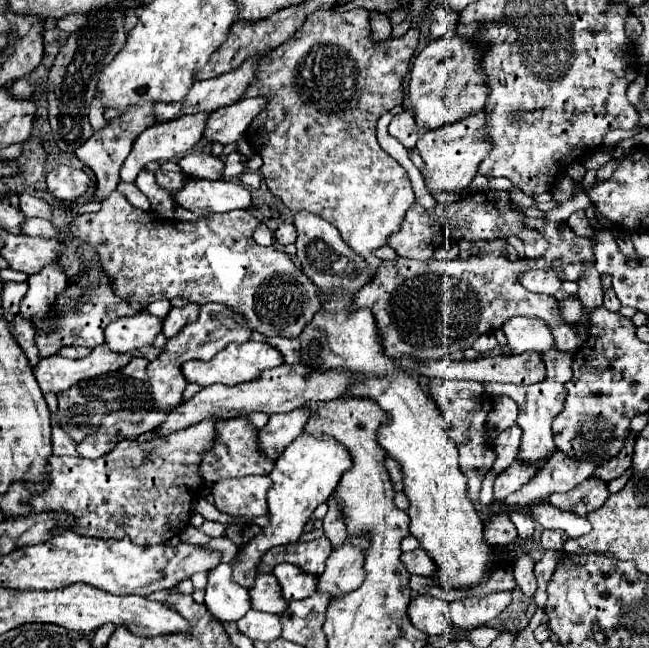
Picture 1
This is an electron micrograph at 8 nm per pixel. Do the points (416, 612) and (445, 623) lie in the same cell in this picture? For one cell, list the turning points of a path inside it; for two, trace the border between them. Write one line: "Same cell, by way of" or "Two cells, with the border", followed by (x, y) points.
Same cell, by way of (420, 610)

